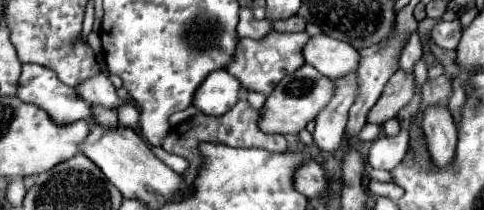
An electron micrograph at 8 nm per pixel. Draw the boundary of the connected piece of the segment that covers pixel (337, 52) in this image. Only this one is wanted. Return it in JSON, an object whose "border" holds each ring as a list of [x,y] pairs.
{"border":[[[326,34],[314,36],[306,44],[306,62],[320,70],[320,74],[336,80],[358,70],[360,54],[356,48],[342,40],[334,40]]]}

